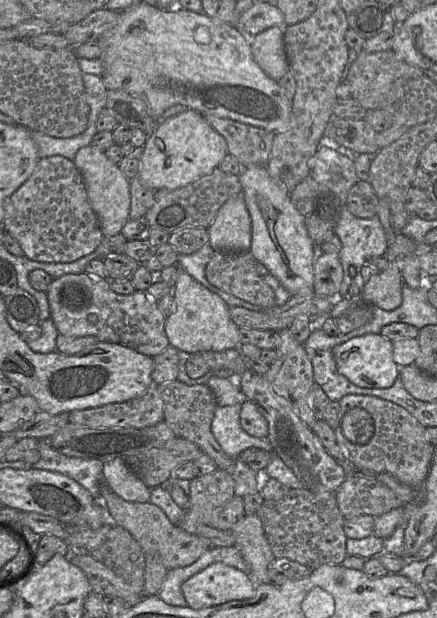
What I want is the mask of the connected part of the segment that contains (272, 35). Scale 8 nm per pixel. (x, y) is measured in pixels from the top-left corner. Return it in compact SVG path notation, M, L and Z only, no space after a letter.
M270 27L249 38L253 59L270 78L277 81L290 70L281 27Z

